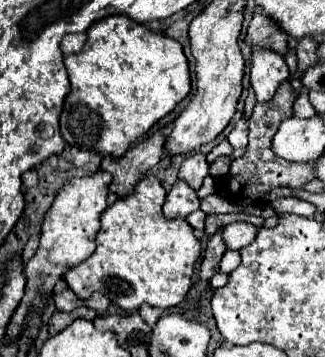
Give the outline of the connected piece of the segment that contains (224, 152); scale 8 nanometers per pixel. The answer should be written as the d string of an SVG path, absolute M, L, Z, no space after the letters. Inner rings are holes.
M223 140L223 142L219 142L219 144L207 154L207 160L213 162L215 158L219 158L219 156L229 156L231 152L233 152L233 146L231 146L227 140Z

